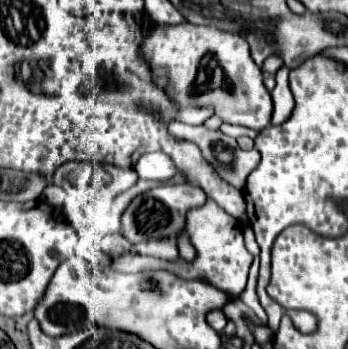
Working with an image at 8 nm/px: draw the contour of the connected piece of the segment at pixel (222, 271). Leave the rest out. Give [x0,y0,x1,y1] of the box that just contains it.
[113,199,253,299]

